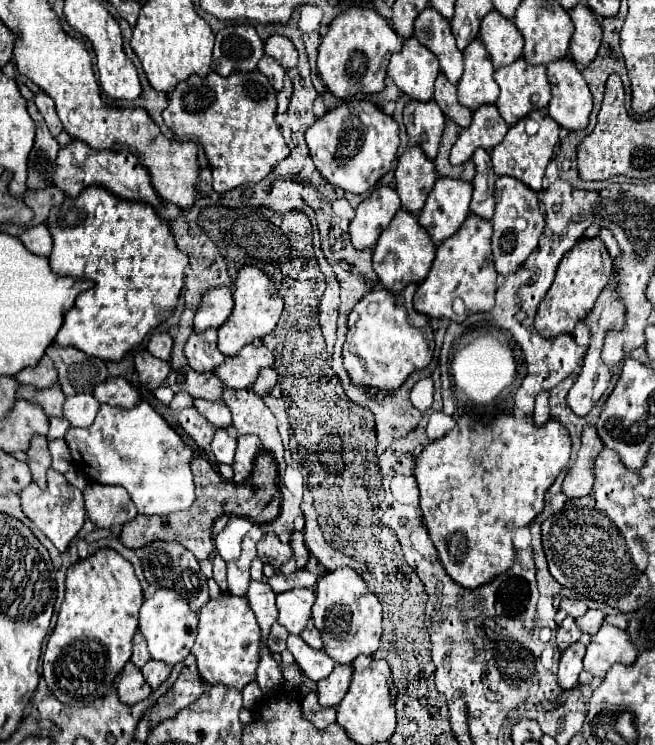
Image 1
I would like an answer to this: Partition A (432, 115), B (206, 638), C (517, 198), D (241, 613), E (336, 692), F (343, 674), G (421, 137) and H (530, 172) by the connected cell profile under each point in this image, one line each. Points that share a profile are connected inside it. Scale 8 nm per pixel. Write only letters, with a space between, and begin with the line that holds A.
A G
B D
C
E F
H

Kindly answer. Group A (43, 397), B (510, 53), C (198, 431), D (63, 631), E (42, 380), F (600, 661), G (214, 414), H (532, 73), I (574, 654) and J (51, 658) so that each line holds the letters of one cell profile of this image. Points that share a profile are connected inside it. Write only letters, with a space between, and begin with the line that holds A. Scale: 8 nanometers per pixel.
A
B
C
D J
E
F
G
H
I

